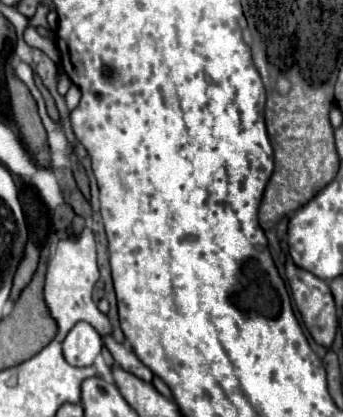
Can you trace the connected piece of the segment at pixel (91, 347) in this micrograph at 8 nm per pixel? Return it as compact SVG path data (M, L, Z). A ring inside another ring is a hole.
M77 322L63 340L63 356L71 366L91 366L101 354L101 336L87 322Z

